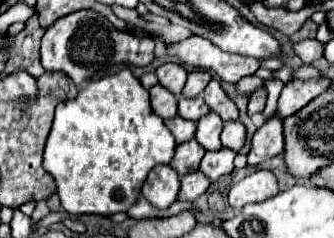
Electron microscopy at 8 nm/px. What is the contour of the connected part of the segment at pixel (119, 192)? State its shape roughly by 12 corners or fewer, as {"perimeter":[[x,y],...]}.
{"perimeter":[[131,70],[57,106],[65,212],[137,202],[175,146]]}

